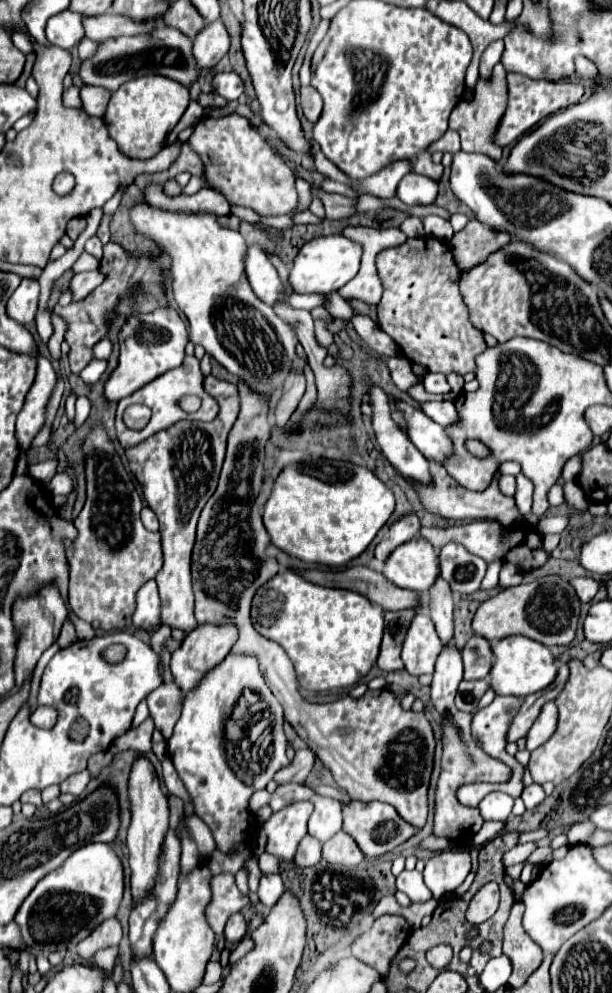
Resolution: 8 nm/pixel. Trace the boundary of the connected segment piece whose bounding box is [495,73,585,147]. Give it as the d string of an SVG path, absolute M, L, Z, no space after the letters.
M507 73L507 89L509 89L507 113L503 113L503 121L499 123L499 129L495 131L495 145L499 145L499 147L505 147L505 145L513 143L515 139L519 139L523 133L533 129L541 119L549 117L551 113L579 103L583 93L585 93L583 85L535 81L535 79L519 75L519 73Z

